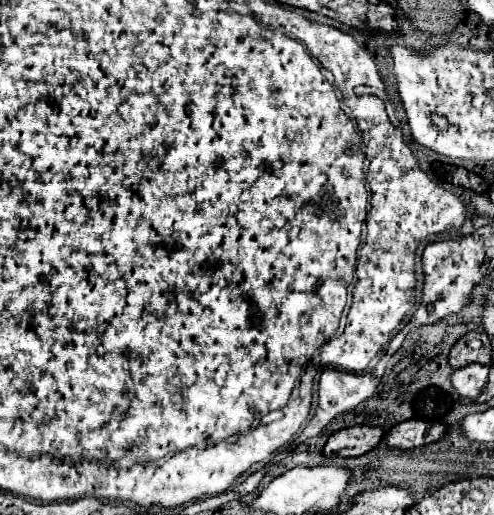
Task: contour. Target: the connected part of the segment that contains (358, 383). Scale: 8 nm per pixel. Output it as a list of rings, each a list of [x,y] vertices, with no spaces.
[[[326,369],[320,375],[320,399],[318,409],[306,429],[300,433],[300,441],[316,437],[322,429],[340,413],[354,409],[358,403],[370,399],[380,381],[372,373],[354,375],[336,369]]]

